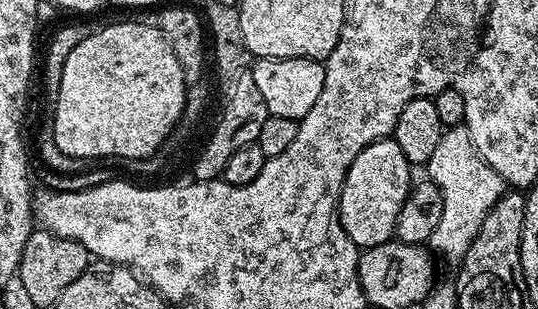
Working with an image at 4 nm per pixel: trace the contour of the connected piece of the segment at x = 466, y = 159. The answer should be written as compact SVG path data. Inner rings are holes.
M447 127L437 143L433 155L425 166L426 176L431 178L443 192L441 223L433 231L431 241L439 245L466 247L477 235L481 223L505 194L505 182L496 169L489 167L486 159L477 151L471 138L472 130L467 127Z

